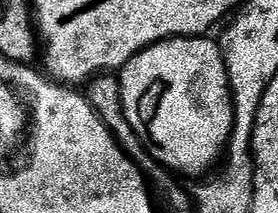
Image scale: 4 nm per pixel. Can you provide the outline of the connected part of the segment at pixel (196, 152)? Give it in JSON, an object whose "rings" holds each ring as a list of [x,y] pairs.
{"rings":[[[201,36],[199,38],[168,38],[165,42],[156,42],[153,46],[145,48],[141,54],[135,54],[118,74],[124,114],[130,120],[130,128],[134,128],[136,135],[147,144],[148,153],[151,154],[161,166],[172,172],[177,170],[180,174],[205,173],[204,175],[207,175],[209,173],[207,170],[210,169],[216,161],[216,165],[221,161],[227,144],[232,138],[232,125],[236,122],[236,110],[232,106],[232,89],[228,83],[228,73],[226,72],[226,64],[224,63],[224,52],[217,43],[215,46],[210,39],[211,37]]]}

